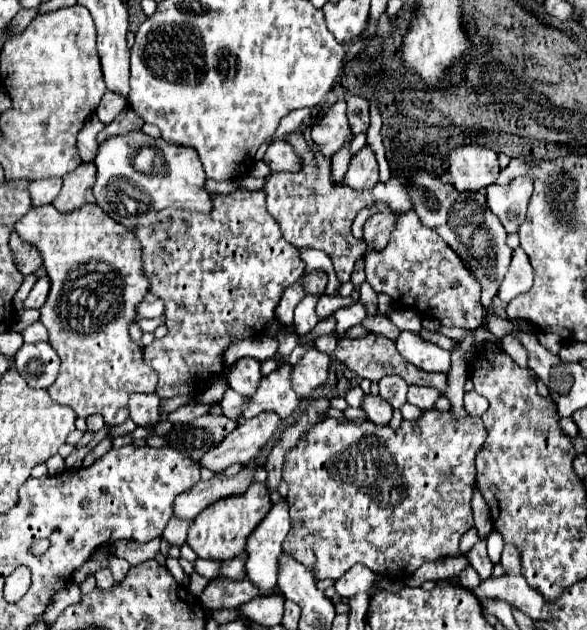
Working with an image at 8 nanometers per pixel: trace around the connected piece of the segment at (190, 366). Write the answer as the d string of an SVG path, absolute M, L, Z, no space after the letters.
M265 191L213 193L213 213L163 209L149 227L133 231L141 243L143 273L149 279L149 293L165 301L165 325L169 333L143 349L143 359L159 377L155 393L159 397L195 395L195 381L205 387L225 369L223 353L241 339L255 339L275 319L275 307L283 291L305 273L299 249L287 243L277 221L265 207Z

